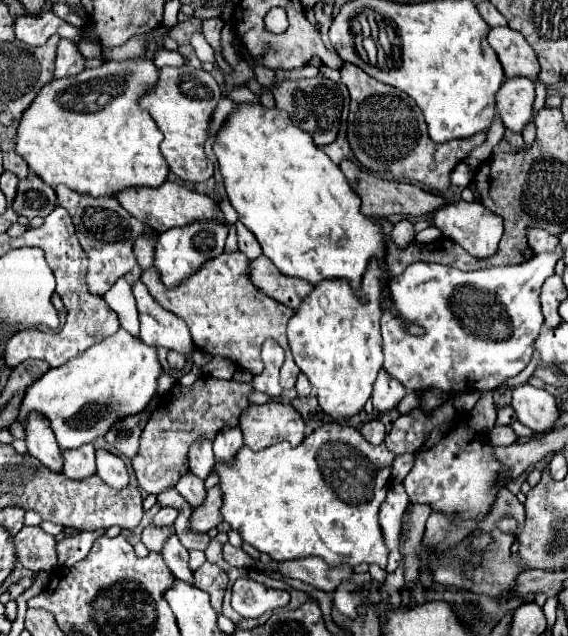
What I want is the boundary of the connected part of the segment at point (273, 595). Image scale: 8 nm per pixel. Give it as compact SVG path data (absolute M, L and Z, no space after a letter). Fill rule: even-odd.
M240 578L232 587L232 607L242 617L260 617L288 605L288 591L270 589L249 578Z

